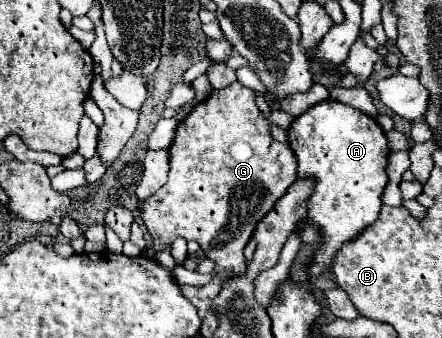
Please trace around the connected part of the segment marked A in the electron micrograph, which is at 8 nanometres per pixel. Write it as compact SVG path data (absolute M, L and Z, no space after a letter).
M325 100L315 106L311 106L307 112L297 116L289 128L289 146L293 148L297 162L299 162L299 176L315 178L317 186L313 196L309 198L309 218L321 228L323 240L321 240L321 250L315 256L315 264L311 266L311 276L319 276L331 262L341 244L345 240L351 240L355 234L359 234L365 226L373 224L379 216L379 210L383 206L381 196L387 184L387 156L389 156L389 146L385 132L381 126L367 114L359 112L353 106L341 104L337 100Z

